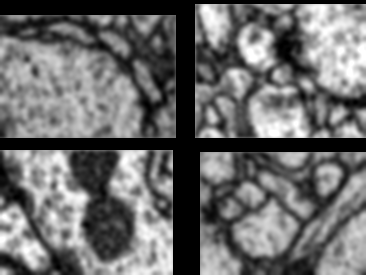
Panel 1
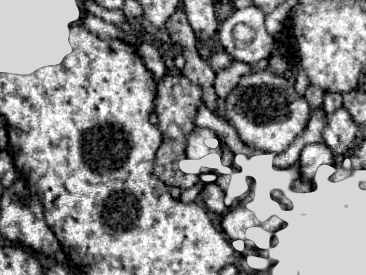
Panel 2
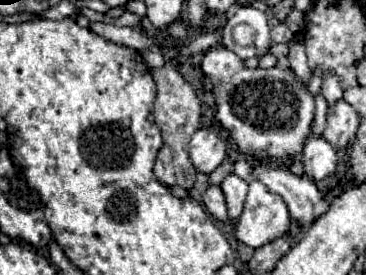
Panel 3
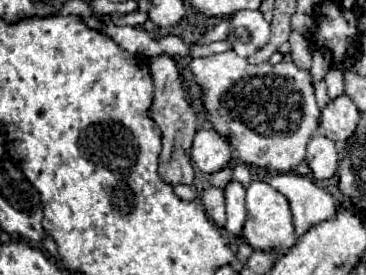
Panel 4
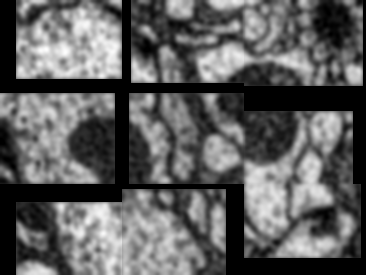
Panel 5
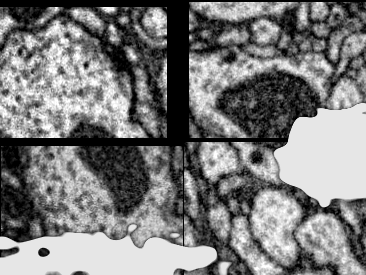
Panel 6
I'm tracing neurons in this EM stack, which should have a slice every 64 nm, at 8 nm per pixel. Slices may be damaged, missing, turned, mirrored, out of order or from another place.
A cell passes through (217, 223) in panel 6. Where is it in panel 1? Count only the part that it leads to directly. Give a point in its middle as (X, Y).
(230, 209)

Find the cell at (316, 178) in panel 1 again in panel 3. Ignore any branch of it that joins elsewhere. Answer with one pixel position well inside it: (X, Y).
(320, 157)

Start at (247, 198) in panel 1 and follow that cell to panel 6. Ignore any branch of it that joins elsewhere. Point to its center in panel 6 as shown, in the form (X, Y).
(263, 270)

